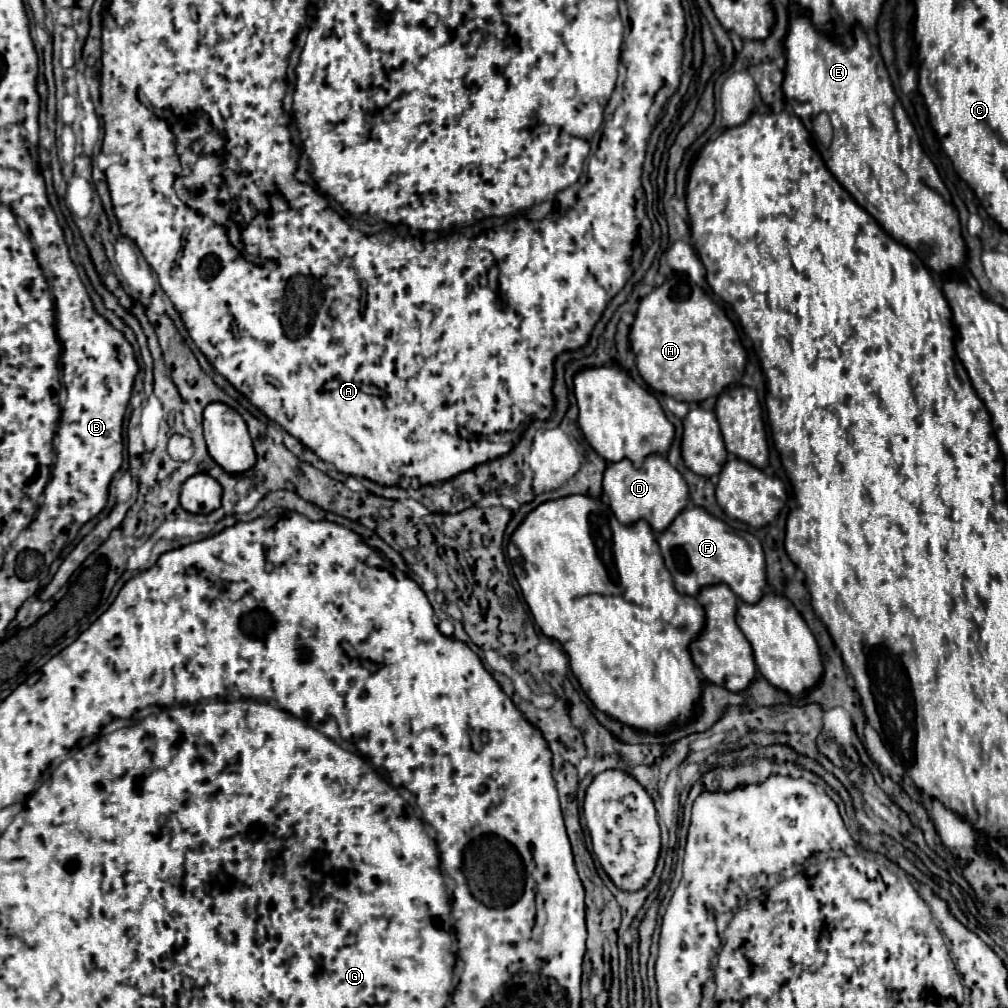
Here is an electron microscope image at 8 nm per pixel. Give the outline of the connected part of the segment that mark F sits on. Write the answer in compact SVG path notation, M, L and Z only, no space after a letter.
M691 506L685 508L663 532L657 534L657 544L661 546L661 554L667 570L673 576L675 588L679 592L687 592L695 596L699 588L709 584L727 584L741 600L753 604L763 596L765 588L765 558L763 548L757 538L749 542L749 538L739 536L729 530L727 524L715 516L711 516L705 508Z

